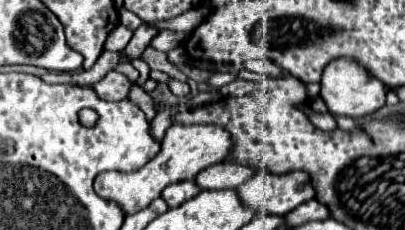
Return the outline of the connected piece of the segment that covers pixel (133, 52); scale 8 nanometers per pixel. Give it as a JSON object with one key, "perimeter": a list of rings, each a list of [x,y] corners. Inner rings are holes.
{"perimeter":[[[142,23],[142,25],[134,31],[134,37],[130,39],[128,47],[120,53],[120,55],[122,55],[122,61],[138,59],[156,35],[158,35],[158,29],[156,29],[156,27],[152,27],[152,25],[148,25],[148,23]]]}

